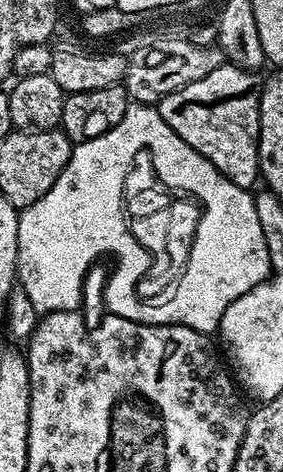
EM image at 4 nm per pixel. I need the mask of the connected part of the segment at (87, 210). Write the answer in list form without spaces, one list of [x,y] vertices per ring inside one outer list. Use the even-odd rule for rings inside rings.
[[[132,102],[125,109],[125,117],[121,117],[109,133],[101,133],[101,137],[93,137],[93,141],[72,146],[69,161],[65,169],[61,169],[61,177],[53,181],[53,189],[19,211],[17,283],[24,287],[33,305],[43,299],[39,291],[51,291],[51,295],[47,295],[51,303],[39,303],[38,312],[42,307],[67,311],[67,299],[71,299],[77,308],[80,306],[83,276],[95,263],[91,247],[103,247],[103,231],[111,231],[111,235],[115,235],[115,239],[111,239],[115,247],[103,247],[103,254],[115,259],[119,268],[107,280],[105,304],[108,312],[116,315],[135,313],[133,321],[138,323],[139,313],[143,313],[143,319],[155,319],[158,323],[176,323],[204,333],[218,332],[223,310],[251,289],[250,284],[243,284],[243,279],[259,281],[259,251],[249,243],[249,237],[261,233],[261,227],[251,227],[251,210],[255,207],[252,192],[233,185],[233,181],[205,161],[193,145],[187,145],[187,163],[179,163],[179,155],[173,151],[184,145],[185,141],[165,125],[165,117],[161,117],[158,106]],[[143,143],[148,143],[151,151],[155,151],[159,172],[171,175],[171,179],[166,179],[167,183],[188,187],[207,199],[209,218],[207,227],[199,233],[199,243],[195,243],[195,256],[187,265],[187,275],[182,275],[177,285],[154,301],[131,299],[131,287],[137,289],[135,275],[155,277],[155,271],[164,267],[164,260],[143,253],[137,246],[137,239],[131,235],[129,223],[123,227],[123,231],[127,231],[127,247],[119,247],[119,235],[123,235],[123,231],[119,231],[119,183],[123,183],[123,171],[127,171],[127,163],[131,163],[131,155],[135,155]],[[193,169],[195,173],[189,175],[187,171]],[[173,171],[179,171],[179,177]],[[43,283],[47,283],[47,287],[43,287]]]

